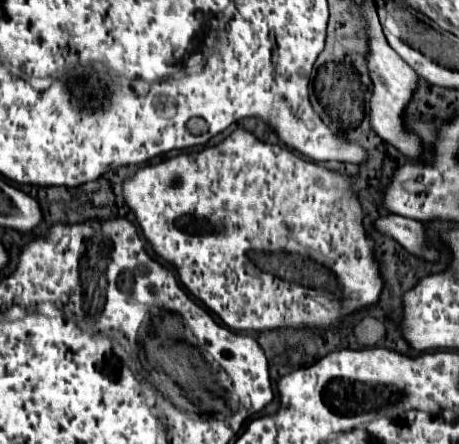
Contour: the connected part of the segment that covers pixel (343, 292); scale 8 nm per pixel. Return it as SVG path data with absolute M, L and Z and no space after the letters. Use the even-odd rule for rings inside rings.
M239 128L229 135L225 141L221 141L215 147L207 147L199 153L193 155L177 155L165 163L159 165L147 165L143 169L139 169L133 177L129 177L123 183L123 195L127 205L131 207L131 211L137 217L137 223L141 225L143 235L147 237L147 241L151 243L153 251L157 255L161 255L163 259L167 259L169 263L173 263L177 267L177 273L185 285L185 289L193 295L195 299L202 301L205 307L209 307L212 314L217 313L219 318L226 327L233 331L263 331L263 329L273 329L273 327L329 327L329 325L337 325L337 321L349 313L353 313L355 309L367 307L377 303L383 281L377 273L377 267L373 263L373 241L365 237L363 225L361 225L361 205L357 201L357 197L351 195L351 178L342 175L338 171L323 169L320 164L303 159L301 155L287 146L280 144L271 144L259 141L252 133L247 133L244 128ZM251 193L255 197L259 197L259 209L257 209L257 219L253 221L251 217L251 209L243 207L245 203L251 203ZM281 253L281 267L283 273L271 273L269 269L263 269L261 265L265 263L265 259L269 255L277 255Z

